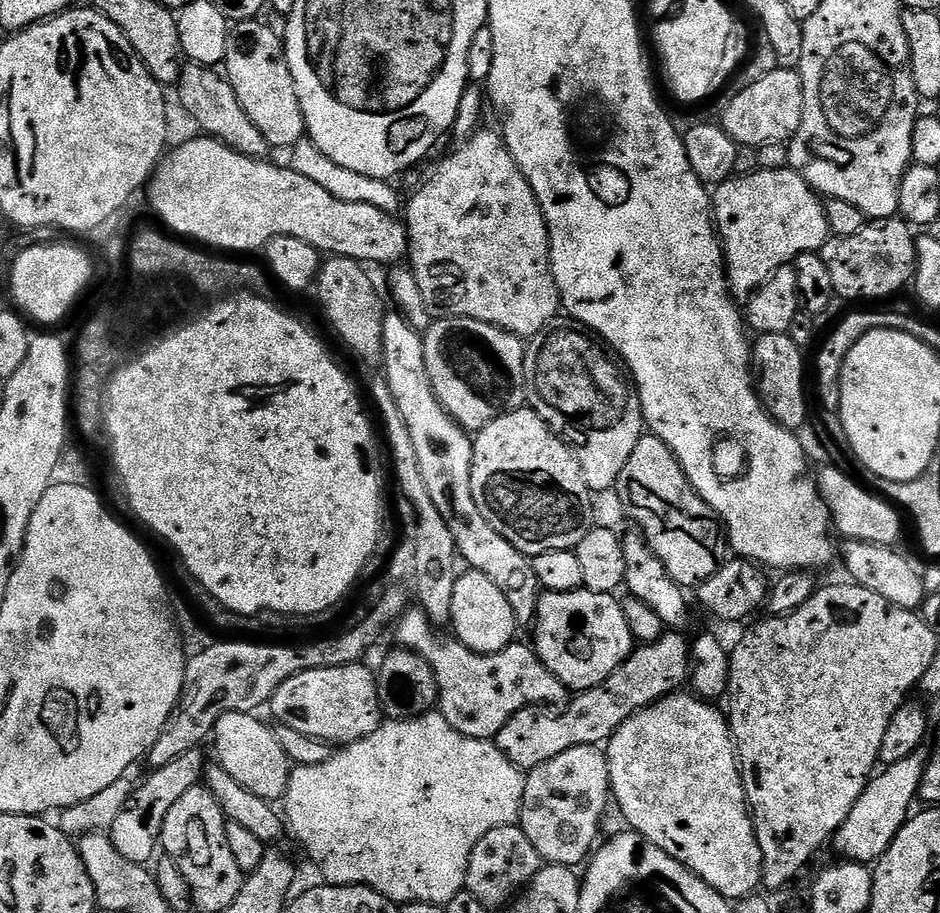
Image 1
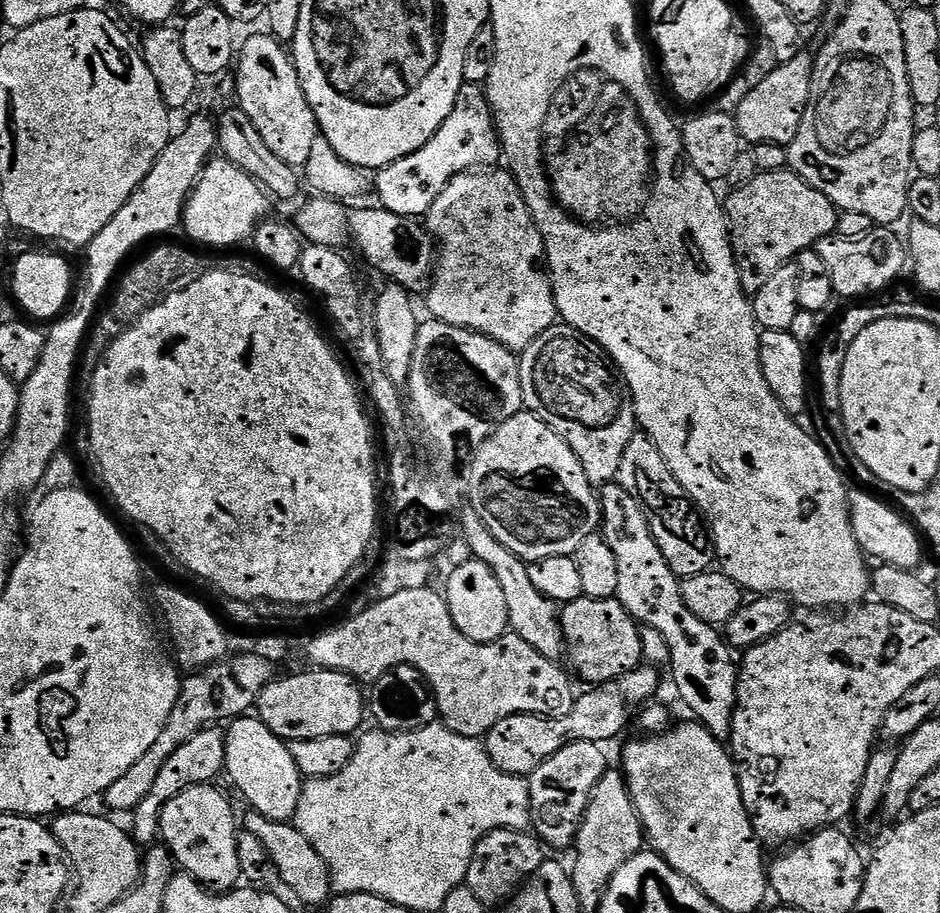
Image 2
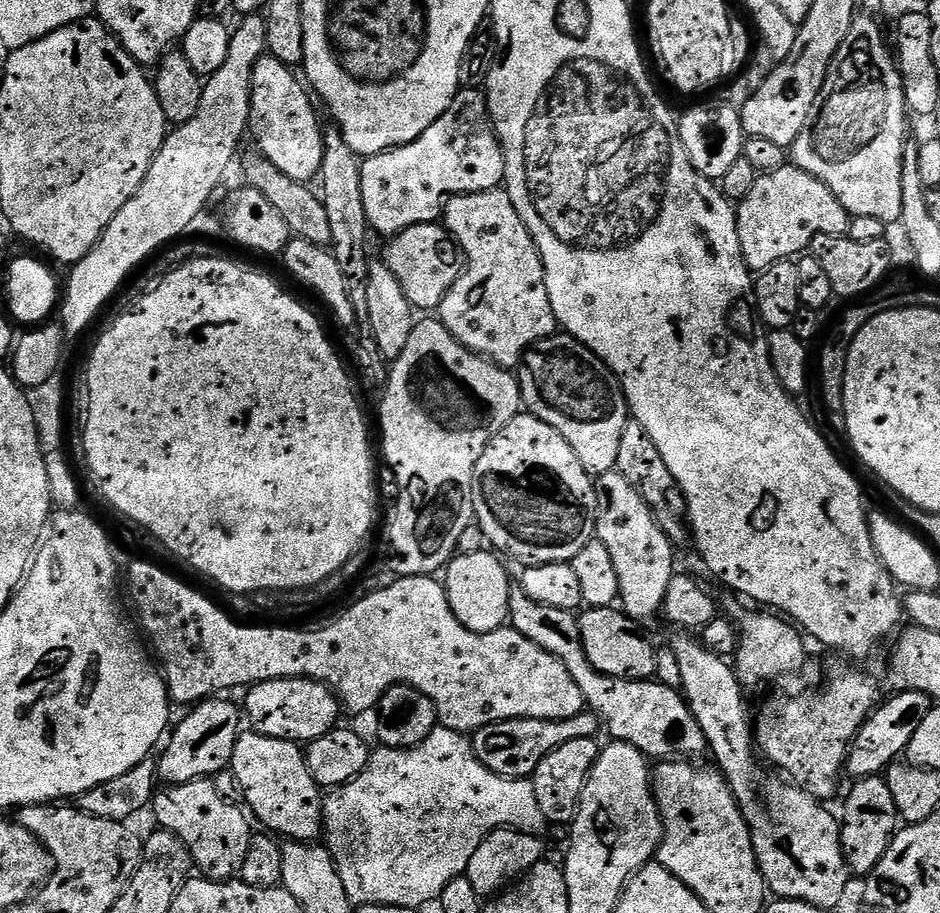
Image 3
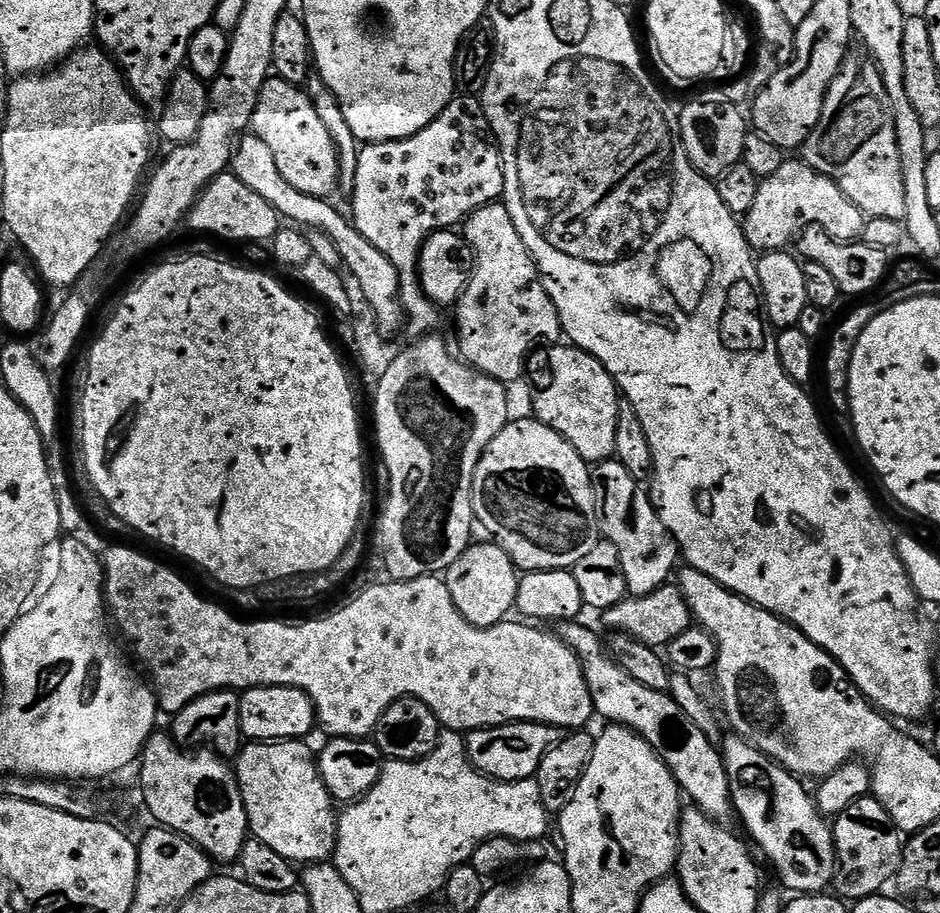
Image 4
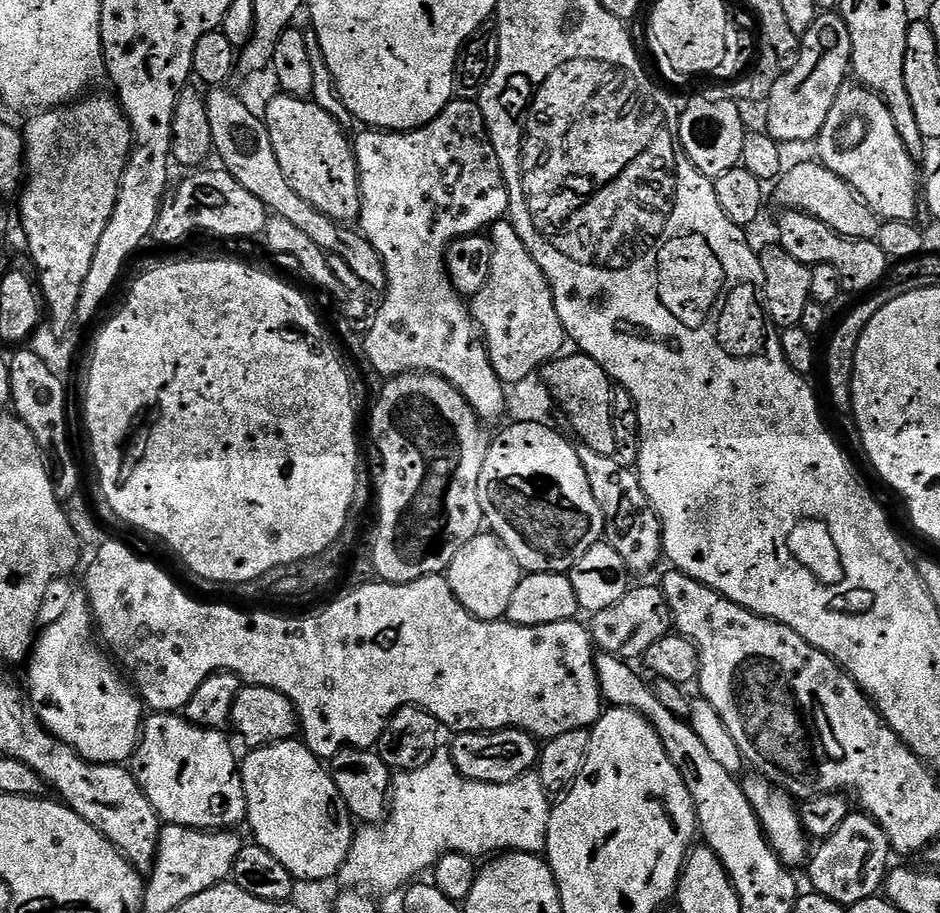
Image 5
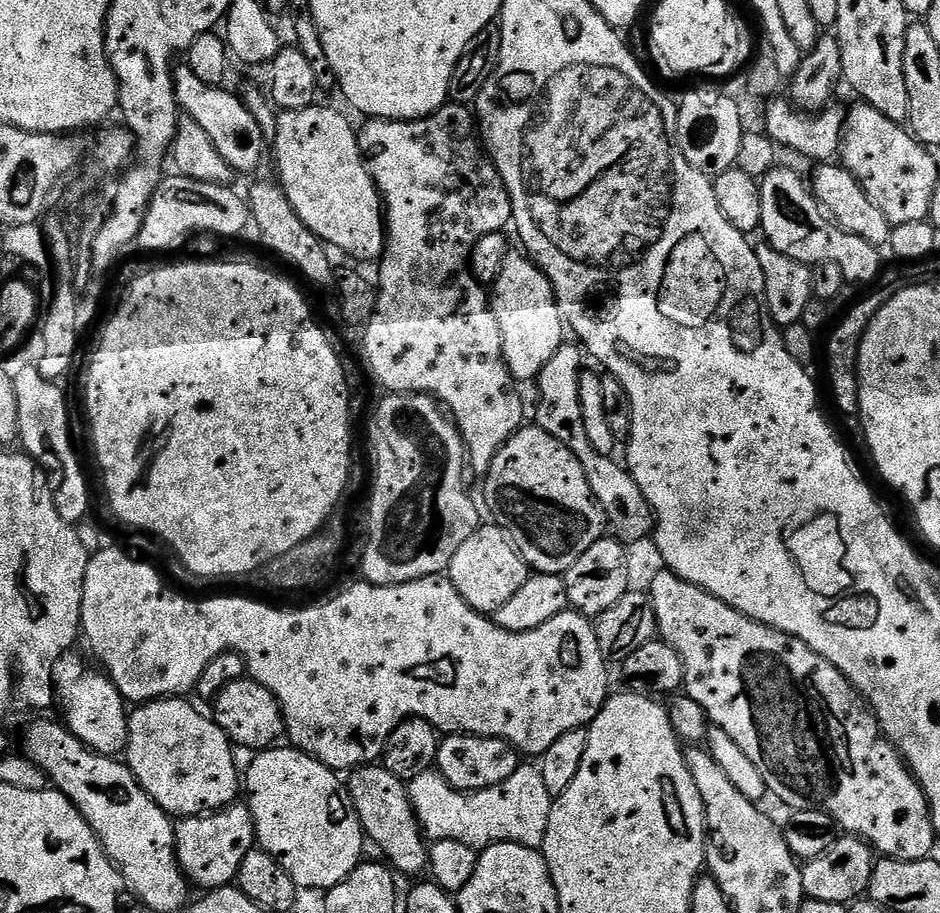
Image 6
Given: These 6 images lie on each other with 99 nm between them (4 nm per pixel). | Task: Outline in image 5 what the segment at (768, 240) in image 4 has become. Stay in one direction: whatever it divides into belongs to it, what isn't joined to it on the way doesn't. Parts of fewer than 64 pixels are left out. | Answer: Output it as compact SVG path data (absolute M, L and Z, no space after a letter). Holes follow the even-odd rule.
M815 159L812 160L804 160L793 168L791 165L780 179L775 181L776 200L781 204L779 207L810 214L826 226L830 226L830 230L837 232L839 236L849 236L855 240L875 240L880 233L880 217L874 210L870 210L867 202L857 196L845 180L834 174L834 170Z

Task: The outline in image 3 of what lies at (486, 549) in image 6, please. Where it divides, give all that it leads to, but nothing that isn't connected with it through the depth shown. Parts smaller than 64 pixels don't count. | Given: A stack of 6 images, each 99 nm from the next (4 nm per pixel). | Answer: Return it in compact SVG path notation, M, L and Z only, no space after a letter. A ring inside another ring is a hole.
M461 551L448 561L442 576L454 618L458 618L458 622L462 622L462 626L471 632L493 632L509 623L508 603L514 584L508 581L508 572L500 561L503 559L495 551L487 551Z

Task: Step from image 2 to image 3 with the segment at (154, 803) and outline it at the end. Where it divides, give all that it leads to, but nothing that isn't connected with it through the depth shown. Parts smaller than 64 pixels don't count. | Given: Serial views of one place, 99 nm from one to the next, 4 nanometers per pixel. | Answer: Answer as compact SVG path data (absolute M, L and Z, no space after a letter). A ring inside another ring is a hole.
M209 698L195 705L189 711L192 713L177 728L175 725L171 729L163 745L164 753L162 748L158 756L158 776L165 785L207 780L215 777L215 772L220 772L223 768L225 771L231 765L234 746L242 731L242 712L237 705L235 708L230 701L220 699L224 698Z

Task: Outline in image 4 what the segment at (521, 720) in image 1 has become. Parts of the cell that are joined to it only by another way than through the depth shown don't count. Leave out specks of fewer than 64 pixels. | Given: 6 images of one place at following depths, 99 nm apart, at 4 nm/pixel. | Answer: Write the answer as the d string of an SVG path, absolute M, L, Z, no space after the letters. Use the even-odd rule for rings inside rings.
M522 720L519 724L503 724L497 728L479 728L466 736L468 760L472 767L491 780L531 780L535 777L542 758L562 738L559 728L551 724L531 724Z

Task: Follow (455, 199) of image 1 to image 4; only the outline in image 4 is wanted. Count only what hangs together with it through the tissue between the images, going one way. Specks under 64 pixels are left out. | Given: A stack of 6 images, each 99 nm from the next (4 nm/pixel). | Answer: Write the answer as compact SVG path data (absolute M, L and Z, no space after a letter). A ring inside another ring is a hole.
M504 203L487 204L472 213L462 225L462 235L476 251L476 268L472 271L468 289L460 295L460 302L454 308L456 328L460 331L459 355L477 372L483 372L502 385L513 386L525 379L529 355L537 345L561 339L562 329L556 307L544 288L530 250L526 250L526 242L522 242L522 234L518 234L514 222L510 222Z

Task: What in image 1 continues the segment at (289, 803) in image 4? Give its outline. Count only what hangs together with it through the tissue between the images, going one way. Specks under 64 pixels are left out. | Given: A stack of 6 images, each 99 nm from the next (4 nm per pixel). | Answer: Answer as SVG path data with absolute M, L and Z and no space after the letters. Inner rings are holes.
M231 712L218 718L214 741L216 740L215 763L238 782L238 786L246 786L250 794L258 794L258 798L276 802L283 797L288 788L290 761L278 744L273 729L259 720L259 715L251 712Z

